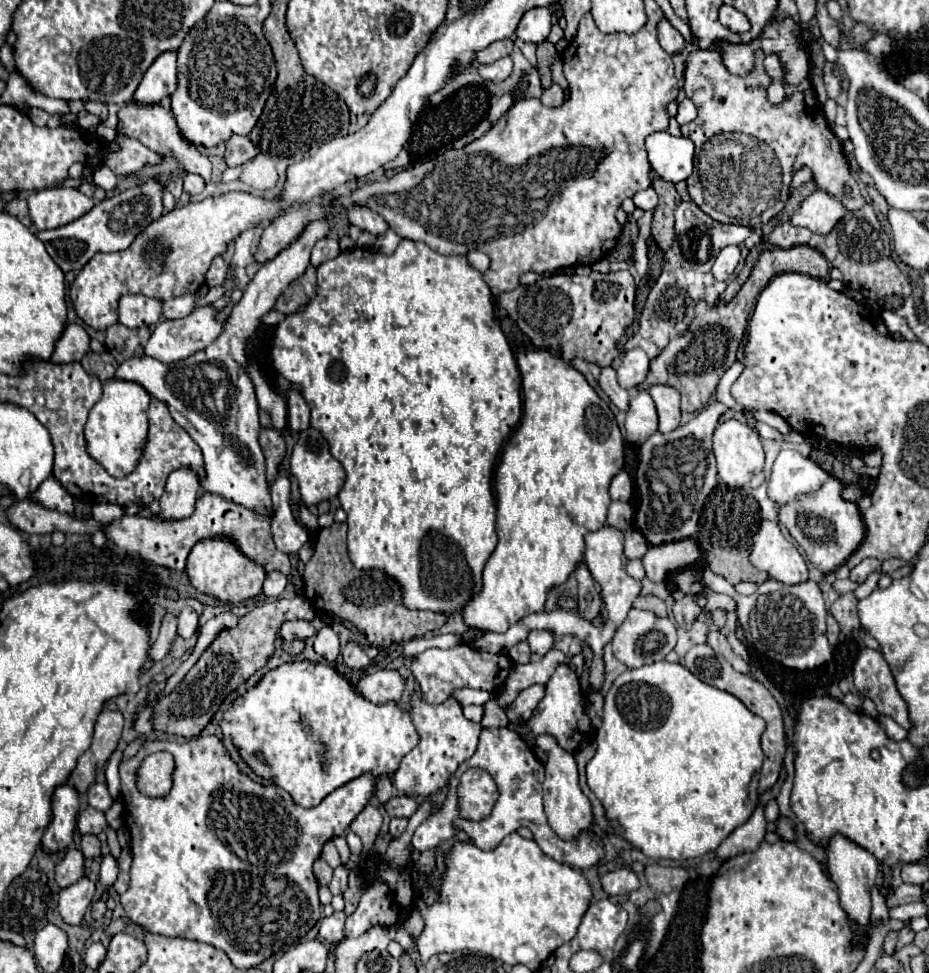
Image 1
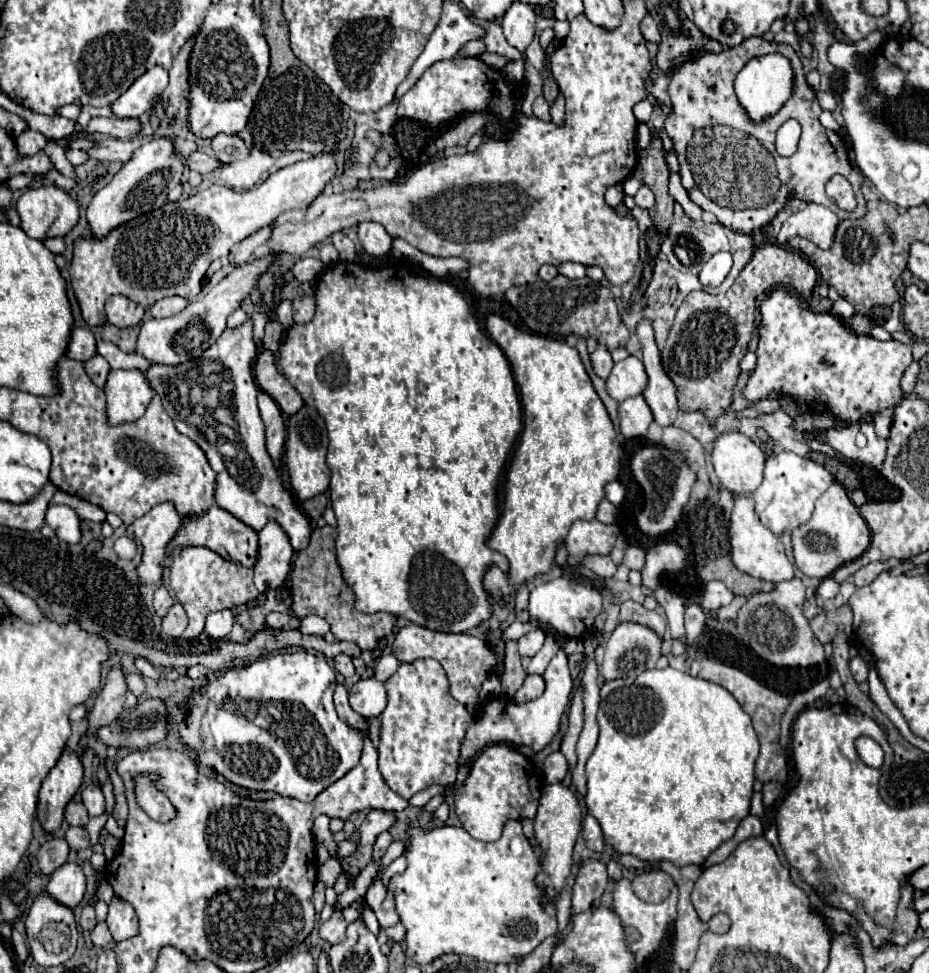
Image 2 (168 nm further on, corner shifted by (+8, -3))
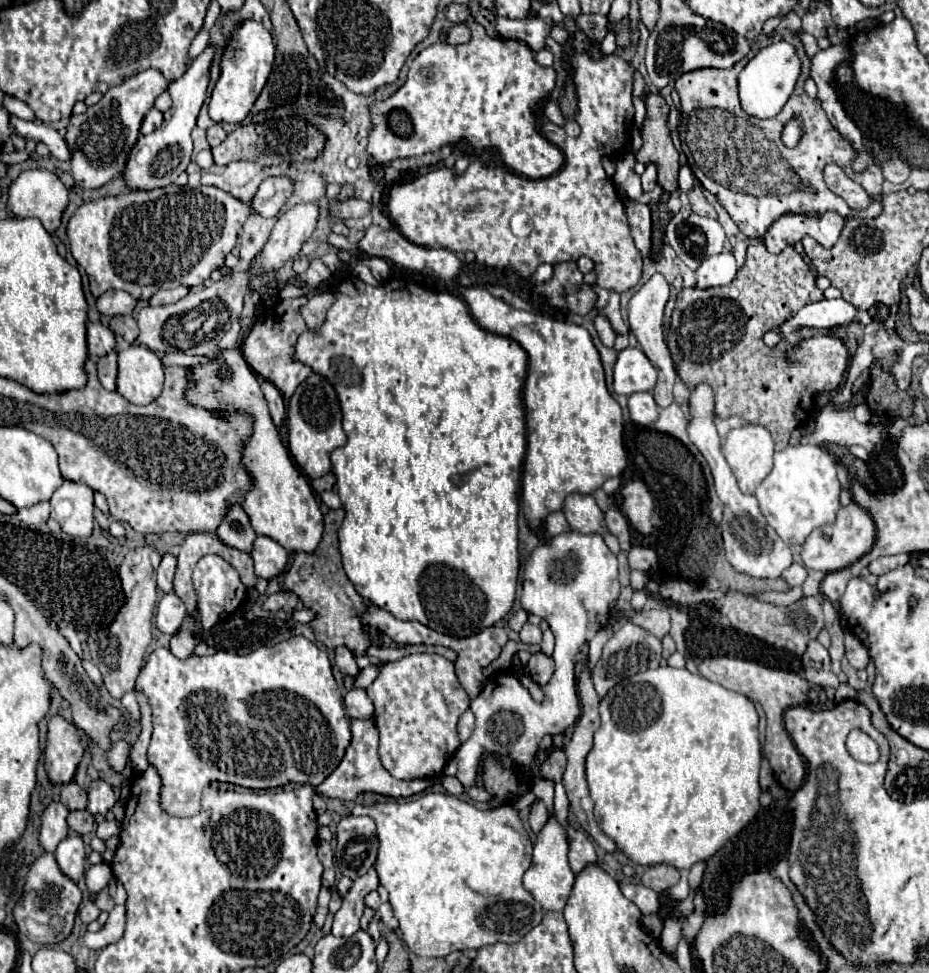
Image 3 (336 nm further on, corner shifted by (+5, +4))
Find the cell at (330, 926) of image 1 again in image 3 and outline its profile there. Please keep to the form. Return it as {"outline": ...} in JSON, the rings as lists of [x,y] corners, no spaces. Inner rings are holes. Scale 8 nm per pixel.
{"outline":[[[371,868],[365,876],[353,882],[349,892],[343,898],[343,906],[335,914],[333,920],[333,936],[353,936],[359,930],[359,920],[363,916],[363,898],[367,892],[375,890],[379,886],[379,878],[375,870]]]}

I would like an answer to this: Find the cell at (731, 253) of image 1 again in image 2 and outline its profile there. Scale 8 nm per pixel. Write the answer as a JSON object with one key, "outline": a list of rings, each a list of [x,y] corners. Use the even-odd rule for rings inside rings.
{"outline":[[[718,251],[706,261],[706,265],[700,271],[702,285],[718,287],[730,273],[730,267],[732,267],[732,255],[728,251]]]}

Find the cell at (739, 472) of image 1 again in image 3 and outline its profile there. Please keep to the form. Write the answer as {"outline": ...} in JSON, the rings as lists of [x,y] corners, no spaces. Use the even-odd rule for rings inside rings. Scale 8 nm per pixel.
{"outline":[[[745,424],[727,434],[723,456],[743,494],[753,494],[773,466],[773,438],[759,424]]]}

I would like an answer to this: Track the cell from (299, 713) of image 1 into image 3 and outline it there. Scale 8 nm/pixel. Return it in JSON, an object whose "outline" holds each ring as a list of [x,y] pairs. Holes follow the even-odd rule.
{"outline":[[[293,636],[251,654],[191,654],[185,660],[175,658],[167,648],[157,648],[145,660],[145,666],[137,676],[135,690],[147,694],[153,710],[153,734],[147,760],[161,776],[161,802],[165,806],[163,810],[171,816],[195,816],[199,812],[201,792],[213,780],[245,788],[277,788],[291,782],[319,786],[337,768],[351,738],[349,720],[343,712],[341,692],[333,678],[327,652],[303,636]],[[219,736],[233,736],[229,738],[233,748],[227,748],[227,744],[223,744],[227,738],[223,740]]]}

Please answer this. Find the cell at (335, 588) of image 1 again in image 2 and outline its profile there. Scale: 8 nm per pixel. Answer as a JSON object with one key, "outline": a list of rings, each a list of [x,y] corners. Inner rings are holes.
{"outline":[[[326,525],[322,529],[314,529],[308,549],[298,553],[294,561],[294,571],[292,571],[292,611],[298,617],[308,617],[308,615],[324,617],[330,623],[332,635],[338,641],[354,641],[362,651],[370,651],[376,647],[380,639],[392,633],[396,615],[392,613],[366,615],[356,611],[354,607],[356,595],[350,589],[350,585],[344,581],[336,561],[334,537],[336,537],[336,527]]]}

